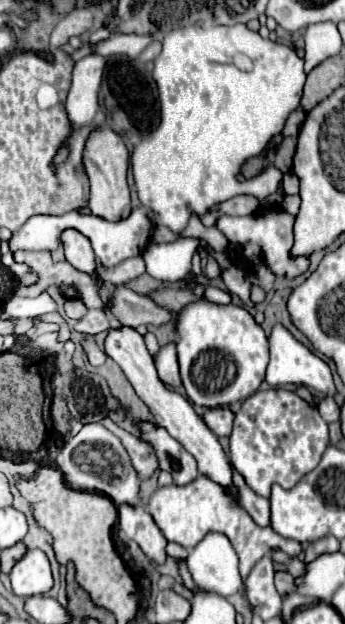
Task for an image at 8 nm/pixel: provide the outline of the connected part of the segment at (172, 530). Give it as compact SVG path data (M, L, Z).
M198 476L194 482L190 482L186 486L170 484L170 486L158 488L152 494L146 510L154 518L156 526L162 530L166 540L168 542L176 542L176 544L180 544L184 548L194 548L208 532L220 532L220 534L228 536L228 540L232 542L232 546L234 546L234 550L236 550L236 554L240 558L240 574L242 574L244 580L250 574L252 566L262 556L266 556L272 548L280 548L288 556L298 556L300 550L302 550L302 546L296 540L282 538L272 528L260 528L246 514L246 510L240 508L236 504L236 500L224 492L222 486L218 486L216 482L208 480L206 476Z

